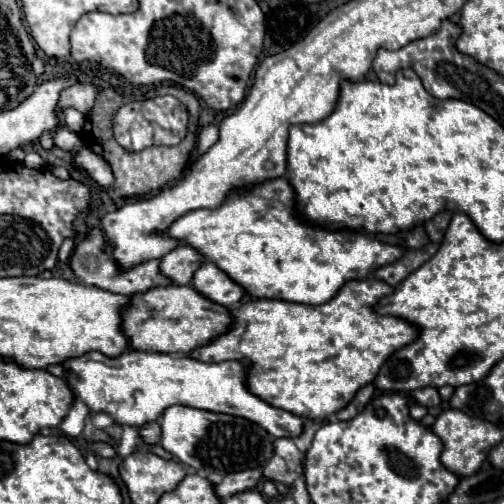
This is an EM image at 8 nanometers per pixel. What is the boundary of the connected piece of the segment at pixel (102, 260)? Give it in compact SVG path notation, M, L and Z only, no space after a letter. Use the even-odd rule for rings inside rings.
M100 226L88 230L88 234L76 244L68 262L70 262L70 268L78 280L82 280L88 286L96 286L96 288L102 288L102 290L108 290L114 294L124 294L124 296L132 296L132 292L146 292L150 288L168 284L168 280L164 280L164 276L160 276L158 260L146 260L146 262L136 264L128 270L122 270L118 266L118 262L104 248L106 248L106 236Z

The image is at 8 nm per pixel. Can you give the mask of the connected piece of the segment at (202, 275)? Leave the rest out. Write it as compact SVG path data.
M210 262L202 264L194 272L192 288L196 292L200 292L202 296L206 296L208 300L212 300L214 304L220 304L220 306L226 306L226 308L236 306L244 296L242 286L232 282L224 272L220 272L220 268L216 268Z

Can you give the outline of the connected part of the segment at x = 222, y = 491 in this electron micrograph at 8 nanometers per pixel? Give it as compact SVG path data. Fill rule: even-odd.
M254 468L254 470L242 470L242 472L234 472L224 476L224 480L220 484L214 484L214 492L218 498L228 498L232 494L256 488L256 484L262 480L262 470Z

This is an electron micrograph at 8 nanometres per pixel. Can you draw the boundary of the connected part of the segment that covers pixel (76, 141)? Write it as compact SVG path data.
M58 126L56 128L56 132L54 132L54 144L58 148L62 148L62 150L74 150L74 152L76 152L76 148L82 148L80 136L76 132L68 130L66 126Z

